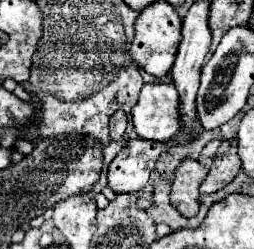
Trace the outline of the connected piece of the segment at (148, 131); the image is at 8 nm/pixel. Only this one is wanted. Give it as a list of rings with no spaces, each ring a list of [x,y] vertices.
[[[144,84],[138,104],[132,108],[134,130],[144,140],[166,142],[180,132],[180,114],[178,114],[178,92],[174,84]]]

